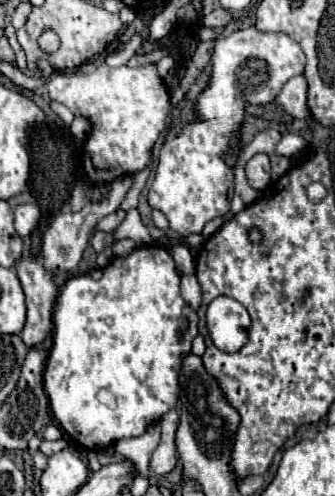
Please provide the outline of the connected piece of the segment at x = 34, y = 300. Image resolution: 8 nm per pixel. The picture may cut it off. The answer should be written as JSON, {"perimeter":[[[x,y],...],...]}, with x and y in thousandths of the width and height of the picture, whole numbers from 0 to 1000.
{"perimeter":[[[60,522],[48,530],[54,563],[78,595],[78,651],[60,671],[78,700],[96,704],[125,696],[155,675],[155,615],[173,595],[173,575],[149,546],[131,546],[119,530],[90,522]]]}

